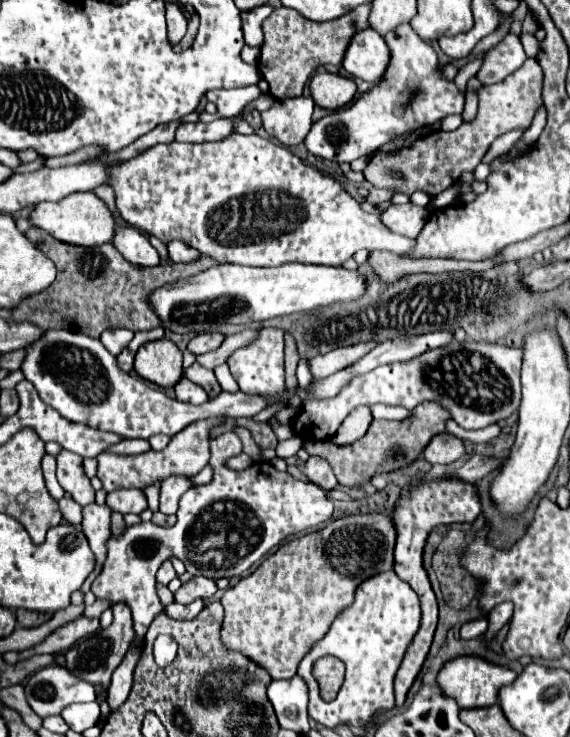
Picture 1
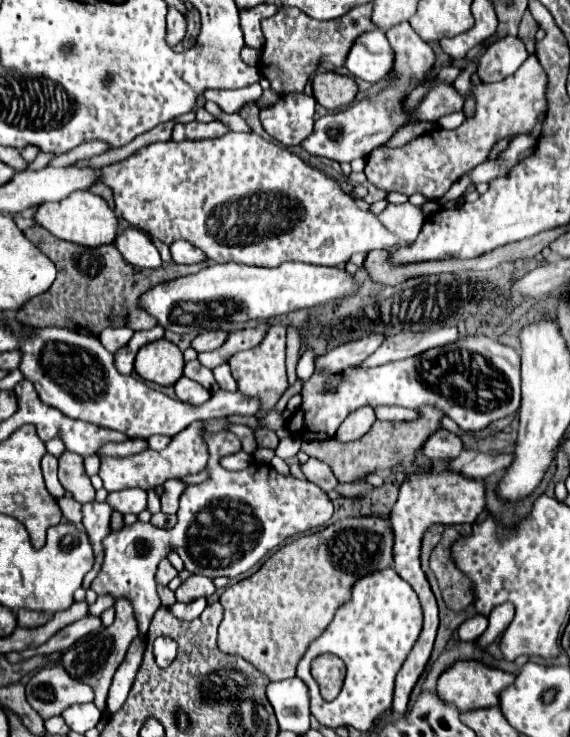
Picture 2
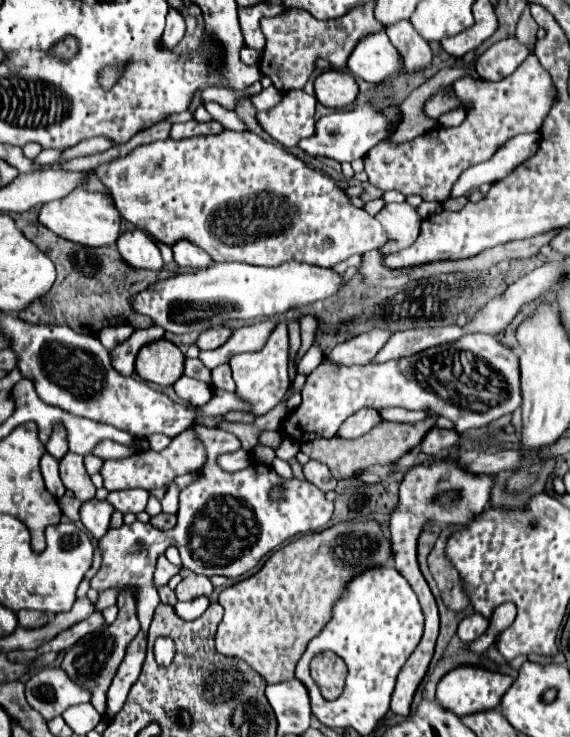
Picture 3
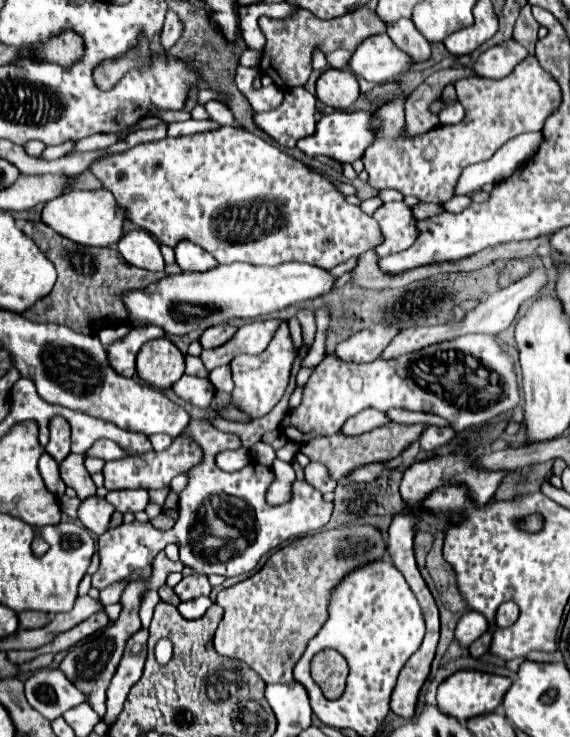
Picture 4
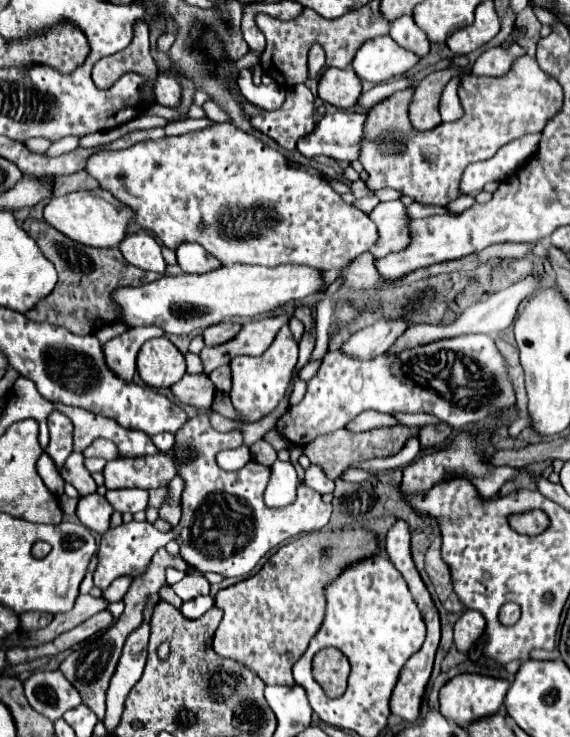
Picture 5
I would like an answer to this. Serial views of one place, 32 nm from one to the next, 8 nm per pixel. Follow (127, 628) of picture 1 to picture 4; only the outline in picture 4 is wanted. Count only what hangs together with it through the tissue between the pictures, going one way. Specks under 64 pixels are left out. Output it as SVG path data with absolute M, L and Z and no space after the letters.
M164 550L158 552L156 558L154 558L154 562L152 562L152 572L150 572L150 576L148 576L146 580L136 580L136 582L130 582L130 584L126 586L126 590L124 590L124 594L122 594L122 598L120 598L120 602L122 602L120 618L118 618L116 622L112 622L108 628L104 628L104 630L100 632L98 640L84 640L84 642L76 644L76 646L66 654L66 658L62 660L60 670L66 674L66 678L68 678L80 692L84 692L86 702L92 704L92 710L94 710L100 718L102 718L104 712L106 712L106 690L108 690L108 684L110 684L110 680L112 680L112 676L114 676L114 672L116 672L116 668L118 668L120 658L122 658L124 644L126 644L126 640L128 640L136 630L142 628L142 624L140 624L140 614L138 614L140 608L134 608L134 600L140 604L142 598L144 598L144 594L146 594L148 590L158 590L160 586L166 584L168 572L182 572L182 570L184 570L184 564L182 564L180 560L178 560L178 562L172 562L172 560L166 556Z

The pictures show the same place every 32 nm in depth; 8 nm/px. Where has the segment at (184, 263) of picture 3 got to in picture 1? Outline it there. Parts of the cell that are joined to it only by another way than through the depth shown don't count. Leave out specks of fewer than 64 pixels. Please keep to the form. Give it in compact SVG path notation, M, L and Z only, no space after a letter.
M172 240L168 244L168 254L170 254L172 262L194 262L194 260L202 258L202 254L196 248L192 248L180 240Z

